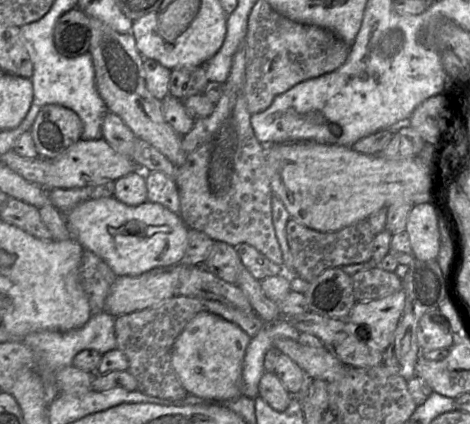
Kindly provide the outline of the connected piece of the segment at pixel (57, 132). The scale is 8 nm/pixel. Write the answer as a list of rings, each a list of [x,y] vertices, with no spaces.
[[[47,104],[40,109],[30,132],[38,157],[53,160],[82,138],[83,124],[72,109]]]

